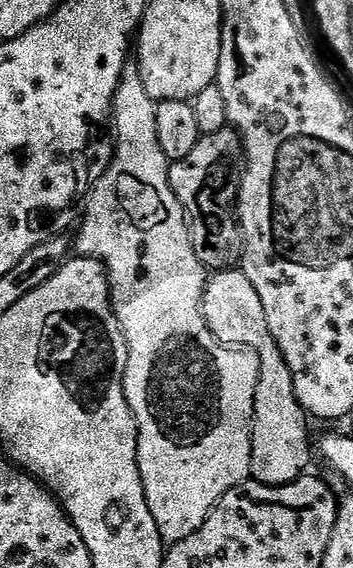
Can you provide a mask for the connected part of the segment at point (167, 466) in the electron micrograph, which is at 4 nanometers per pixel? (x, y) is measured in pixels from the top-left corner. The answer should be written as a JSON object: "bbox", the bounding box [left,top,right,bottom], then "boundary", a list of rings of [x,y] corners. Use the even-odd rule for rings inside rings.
{"bbox":[73,66,259,545],"boundary":[[[128,66],[123,72],[123,80],[115,95],[113,159],[106,172],[95,183],[91,195],[86,201],[87,213],[84,216],[82,213],[81,223],[78,225],[78,228],[80,227],[79,237],[77,235],[74,237],[73,248],[78,255],[92,256],[95,260],[101,260],[103,265],[107,267],[107,280],[111,284],[111,305],[117,314],[117,322],[125,334],[125,342],[127,343],[127,365],[123,379],[123,393],[139,427],[137,458],[141,470],[141,482],[145,486],[145,498],[149,502],[149,514],[153,514],[153,522],[157,522],[157,530],[162,534],[164,541],[168,545],[172,545],[178,543],[179,540],[189,538],[209,518],[212,510],[219,505],[220,498],[251,476],[251,422],[255,419],[259,356],[249,348],[223,344],[207,328],[207,323],[203,317],[203,292],[207,288],[209,272],[203,267],[203,263],[199,261],[193,250],[191,229],[187,222],[187,216],[183,213],[181,202],[175,197],[171,189],[169,161],[161,150],[161,142],[157,142],[156,103],[156,100],[149,98],[149,90],[145,90],[145,82],[141,82],[138,67]]]}

